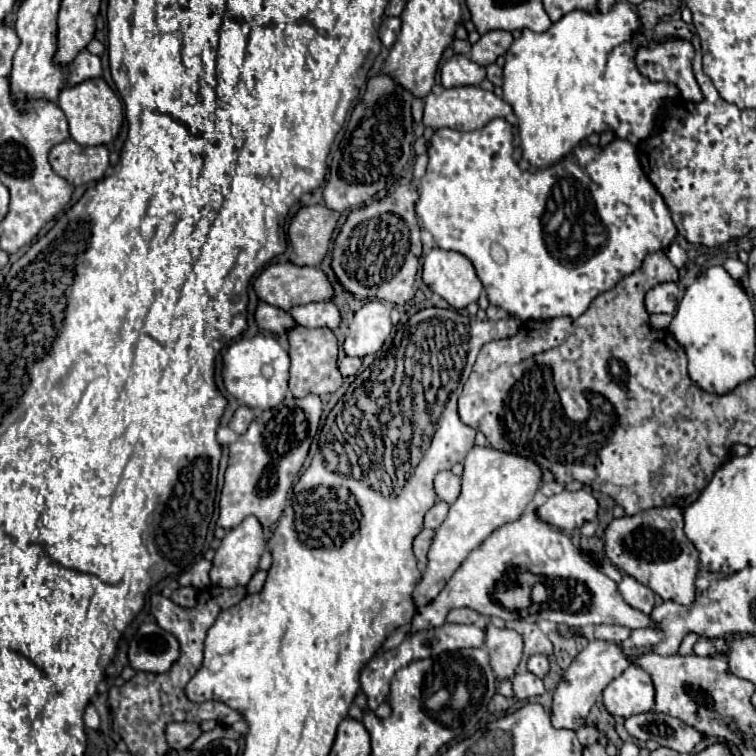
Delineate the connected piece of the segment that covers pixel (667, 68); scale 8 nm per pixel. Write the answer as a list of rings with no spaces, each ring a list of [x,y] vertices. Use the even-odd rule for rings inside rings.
[[[669,39],[661,45],[641,47],[635,63],[639,71],[651,81],[671,81],[679,87],[681,97],[693,103],[703,101],[703,93],[695,81],[691,67],[693,45],[681,39]]]

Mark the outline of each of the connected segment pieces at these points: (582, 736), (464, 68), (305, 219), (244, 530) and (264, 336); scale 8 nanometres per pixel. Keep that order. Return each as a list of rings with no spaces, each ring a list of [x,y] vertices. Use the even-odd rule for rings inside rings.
[[[585,725],[585,727],[581,727],[581,729],[577,731],[577,737],[579,737],[579,743],[581,743],[581,745],[593,745],[593,743],[601,737],[601,733],[599,733],[595,727]]]
[[[453,55],[441,67],[441,85],[459,87],[459,85],[479,85],[485,79],[485,69],[465,55]]]
[[[325,205],[299,209],[289,227],[289,239],[297,255],[297,265],[321,265],[321,261],[327,257],[339,217],[341,213],[331,211]]]
[[[247,517],[243,523],[239,523],[237,527],[233,527],[231,531],[227,531],[227,535],[221,541],[221,547],[217,549],[215,557],[213,557],[213,567],[211,567],[211,583],[213,585],[221,585],[221,587],[237,587],[237,585],[247,585],[251,581],[251,577],[259,571],[259,561],[261,555],[267,547],[267,539],[265,539],[265,529],[259,523],[257,517]]]
[[[263,332],[255,337],[241,337],[239,341],[231,343],[227,353],[223,355],[223,383],[227,391],[243,405],[253,409],[275,407],[285,399],[287,393],[287,379],[289,379],[289,355],[278,339],[269,332]],[[269,373],[269,379],[263,375]]]

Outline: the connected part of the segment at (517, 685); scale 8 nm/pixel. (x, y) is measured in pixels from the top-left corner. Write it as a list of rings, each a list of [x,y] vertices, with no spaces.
[[[517,673],[513,679],[513,691],[515,691],[515,697],[519,701],[523,699],[531,699],[531,697],[539,697],[545,693],[545,687],[543,687],[543,681],[539,677],[535,677],[533,673]]]

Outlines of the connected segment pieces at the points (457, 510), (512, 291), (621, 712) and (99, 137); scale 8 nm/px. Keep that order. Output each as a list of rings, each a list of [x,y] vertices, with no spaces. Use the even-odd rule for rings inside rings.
[[[475,445],[467,453],[461,477],[461,495],[451,505],[443,525],[435,531],[427,569],[413,593],[417,607],[423,607],[429,601],[433,601],[443,591],[443,587],[457,571],[457,567],[467,559],[467,555],[475,547],[479,547],[495,529],[521,517],[521,513],[533,501],[533,495],[541,485],[541,477],[543,469],[533,459],[515,453],[497,451],[489,445],[487,447]]]
[[[493,119],[489,121],[485,127],[477,129],[477,131],[455,131],[455,129],[437,129],[429,141],[429,165],[427,165],[427,173],[423,175],[420,185],[418,186],[419,198],[415,203],[415,211],[417,217],[421,220],[423,228],[425,228],[435,239],[435,243],[441,249],[449,249],[449,251],[459,251],[463,253],[477,271],[477,277],[481,279],[489,301],[497,307],[507,309],[511,315],[521,317],[523,321],[527,319],[553,319],[559,315],[569,315],[569,317],[579,317],[581,313],[585,313],[585,309],[589,307],[589,303],[609,291],[619,279],[623,279],[625,275],[633,273],[635,269],[641,267],[643,257],[647,253],[659,251],[659,249],[667,249],[669,243],[675,239],[677,229],[671,221],[671,213],[667,211],[667,205],[663,203],[663,197],[655,191],[655,187],[651,185],[651,181],[645,177],[639,159],[637,159],[637,151],[631,143],[623,141],[623,139],[613,139],[607,149],[577,149],[575,153],[567,155],[565,159],[561,159],[559,163],[547,167],[547,169],[537,169],[537,171],[521,171],[521,167],[517,165],[517,161],[513,159],[513,127],[505,121],[505,119]],[[495,245],[503,247],[503,257],[495,253]]]
[[[629,665],[617,679],[613,679],[603,691],[603,705],[613,717],[631,717],[647,713],[653,707],[653,683],[651,677],[635,665]]]
[[[101,77],[87,79],[73,87],[65,87],[59,93],[57,101],[69,121],[69,133],[79,145],[107,145],[117,137],[123,125],[123,105]]]

